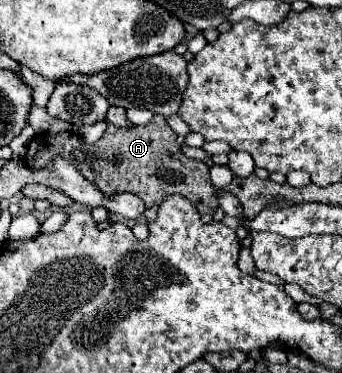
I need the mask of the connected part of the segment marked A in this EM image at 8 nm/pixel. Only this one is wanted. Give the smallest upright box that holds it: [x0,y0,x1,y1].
[24,116,218,222]

